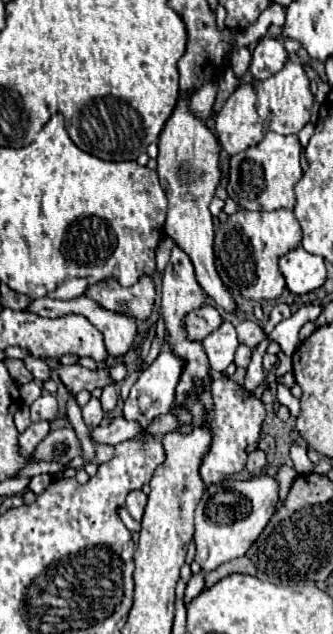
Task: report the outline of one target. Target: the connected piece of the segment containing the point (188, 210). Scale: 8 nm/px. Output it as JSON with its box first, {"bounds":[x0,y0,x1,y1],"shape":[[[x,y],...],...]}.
{"bounds":[157,94,237,312],"shape":[[[185,94],[185,98],[177,100],[175,110],[165,122],[165,128],[159,136],[157,176],[169,200],[165,234],[171,236],[177,242],[177,246],[187,252],[187,256],[195,266],[195,274],[201,288],[215,300],[215,304],[227,312],[235,312],[237,304],[215,268],[215,254],[213,254],[215,226],[213,226],[213,216],[209,212],[209,204],[215,198],[215,190],[221,180],[221,164],[219,164],[221,144],[215,138],[215,134],[207,128],[207,124],[191,112],[189,102],[191,102],[191,94]]]}

